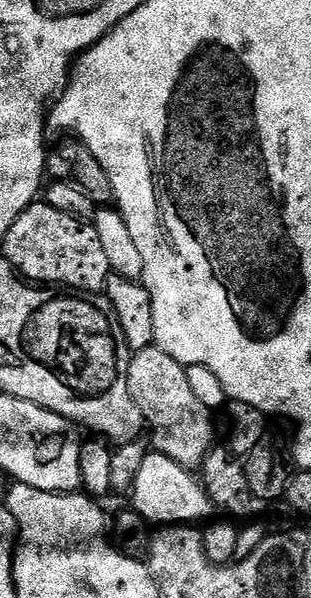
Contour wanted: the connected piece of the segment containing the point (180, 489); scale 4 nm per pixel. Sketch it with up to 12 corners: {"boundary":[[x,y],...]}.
{"boundary":[[152,451],[133,507],[151,526],[213,512],[190,471]]}

